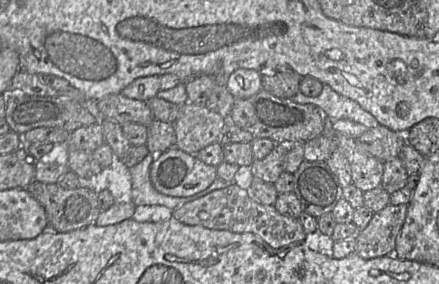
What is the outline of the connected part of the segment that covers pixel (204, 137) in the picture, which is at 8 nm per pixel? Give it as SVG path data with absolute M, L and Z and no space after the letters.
M186 102L180 105L178 117L172 123L176 147L188 154L196 154L212 143L220 143L226 123L226 118L204 104Z

